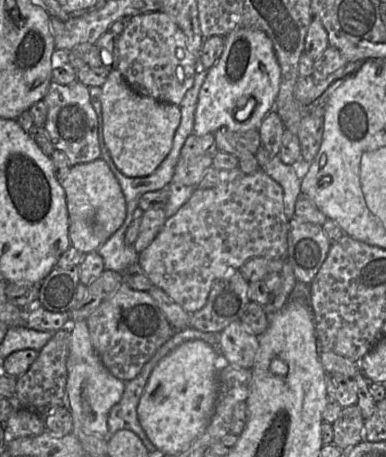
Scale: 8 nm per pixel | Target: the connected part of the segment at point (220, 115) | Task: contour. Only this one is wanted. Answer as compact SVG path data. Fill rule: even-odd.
M239 28L224 38L224 48L216 63L208 70L200 88L194 114L193 134L214 134L221 127L235 132L259 130L264 118L275 109L279 92L281 69L273 43L263 31ZM250 98L256 100L249 117L244 121L236 118L238 109L245 108Z

